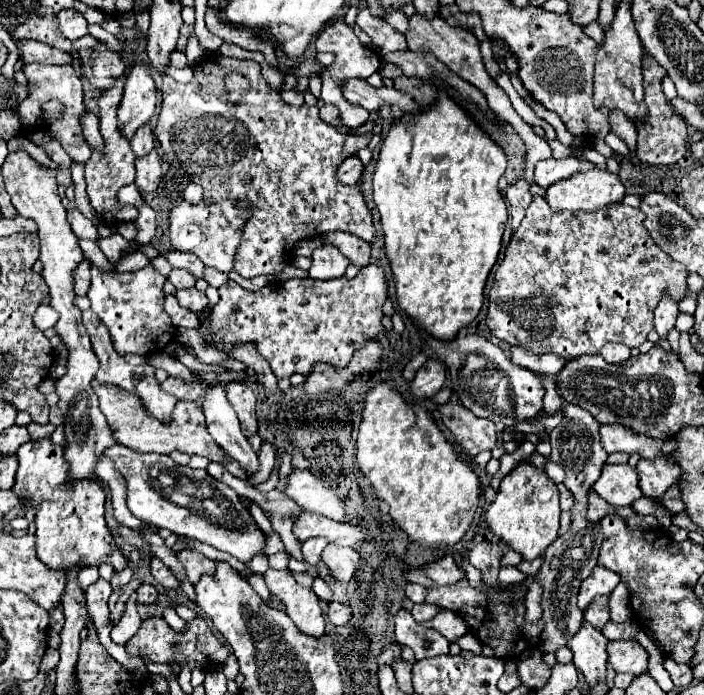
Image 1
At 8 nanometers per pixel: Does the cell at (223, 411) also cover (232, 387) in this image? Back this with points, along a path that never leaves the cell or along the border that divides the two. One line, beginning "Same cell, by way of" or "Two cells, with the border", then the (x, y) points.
Two cells, with the border (223, 384), (227, 400), (229, 400), (237, 413), (241, 430), (248, 437)

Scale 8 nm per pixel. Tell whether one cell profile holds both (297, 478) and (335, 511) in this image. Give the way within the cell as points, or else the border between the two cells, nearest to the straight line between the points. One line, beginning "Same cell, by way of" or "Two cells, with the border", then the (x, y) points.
Same cell, by way of (303, 492)

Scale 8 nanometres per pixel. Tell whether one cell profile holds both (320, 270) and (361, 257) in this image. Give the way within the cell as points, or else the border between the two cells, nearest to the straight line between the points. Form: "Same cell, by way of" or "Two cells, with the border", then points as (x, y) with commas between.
Two cells, with the border (324, 243), (331, 243), (333, 246), (337, 246), (337, 248), (339, 248), (339, 250), (350, 260), (350, 264)

